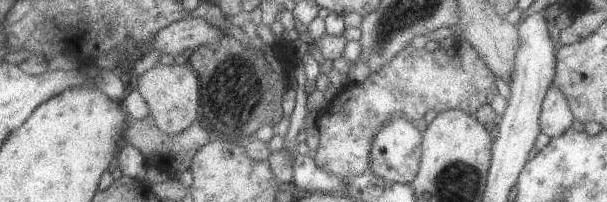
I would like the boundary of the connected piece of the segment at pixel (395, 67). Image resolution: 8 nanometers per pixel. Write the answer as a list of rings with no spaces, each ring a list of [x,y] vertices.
[[[466,39],[433,52],[408,46],[380,71],[362,83],[350,83],[317,113],[320,133],[315,162],[325,172],[348,182],[362,175],[371,164],[371,144],[380,128],[396,118],[417,123],[428,110],[440,114],[459,109],[474,116],[479,107],[490,104],[499,94],[496,77],[478,50]]]

